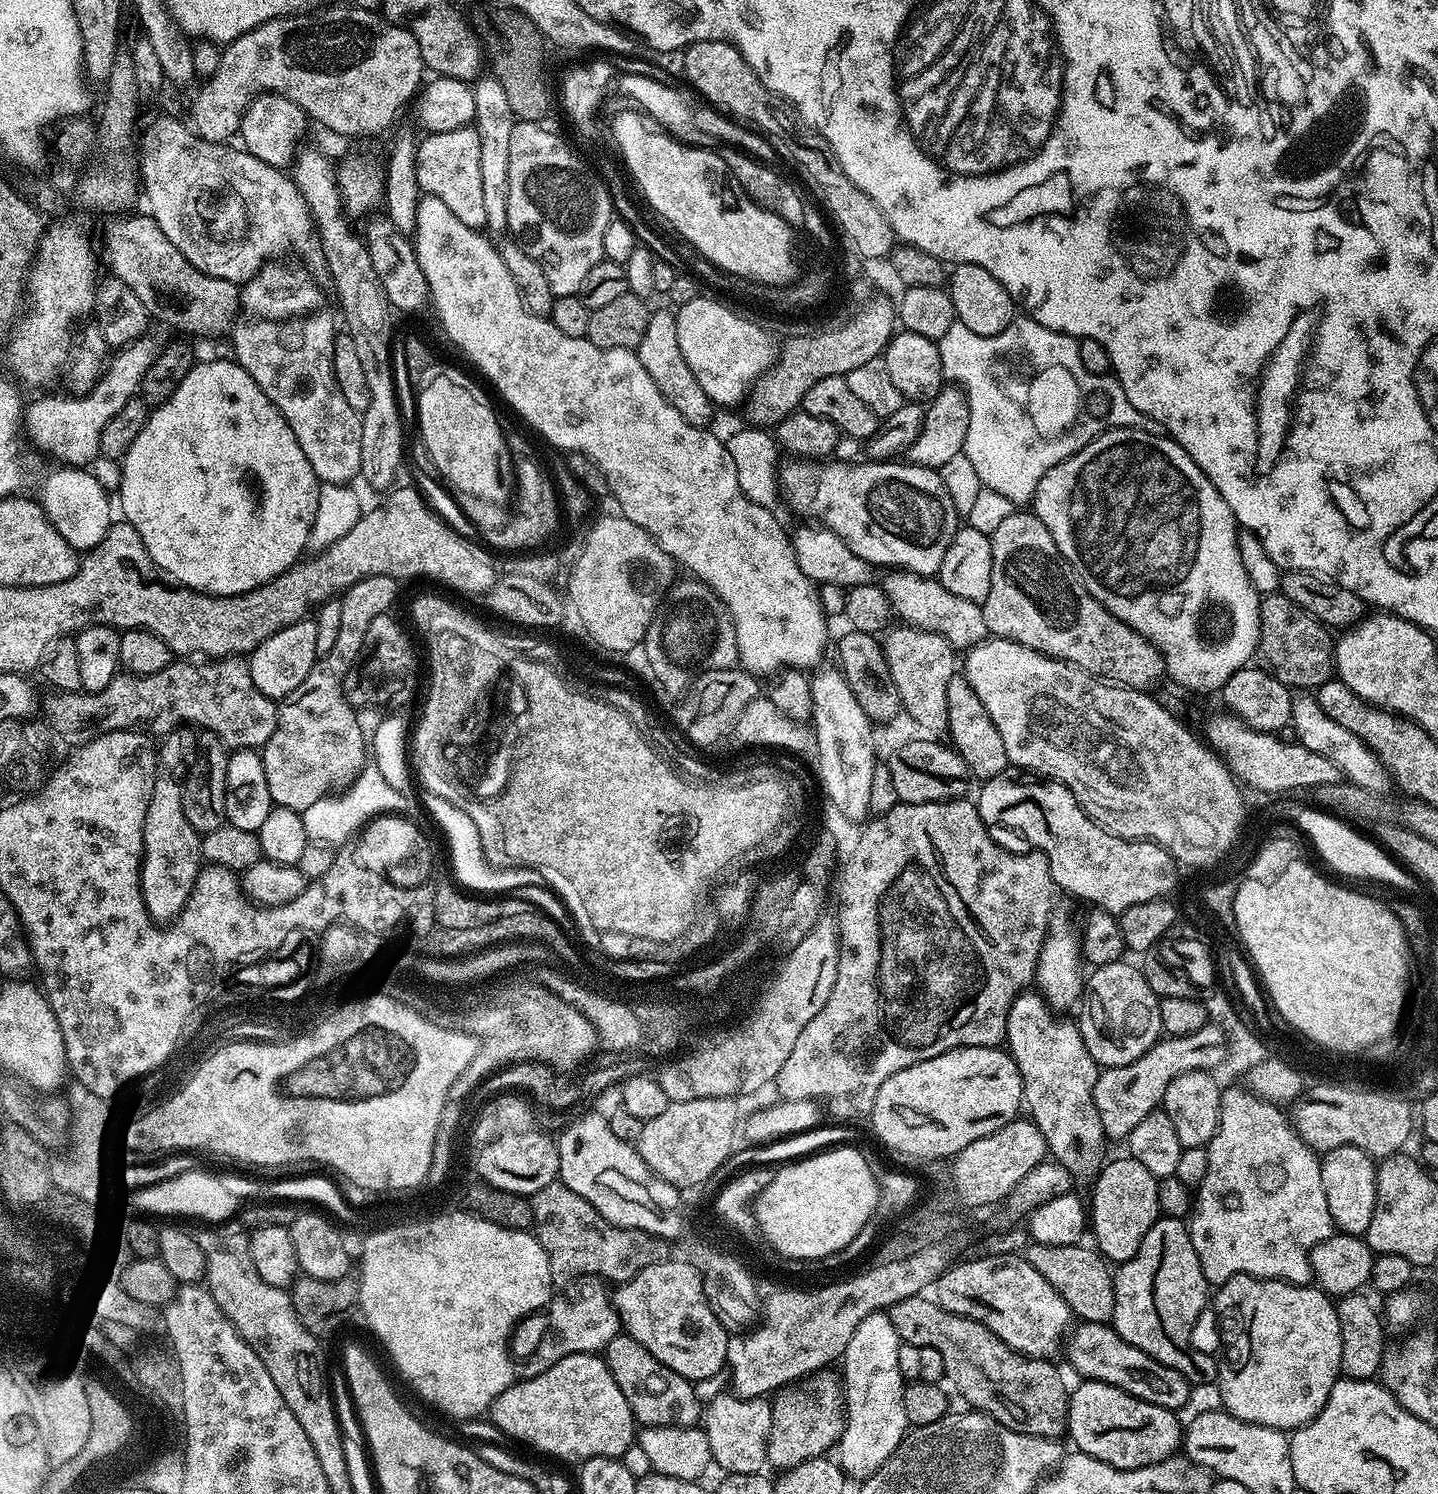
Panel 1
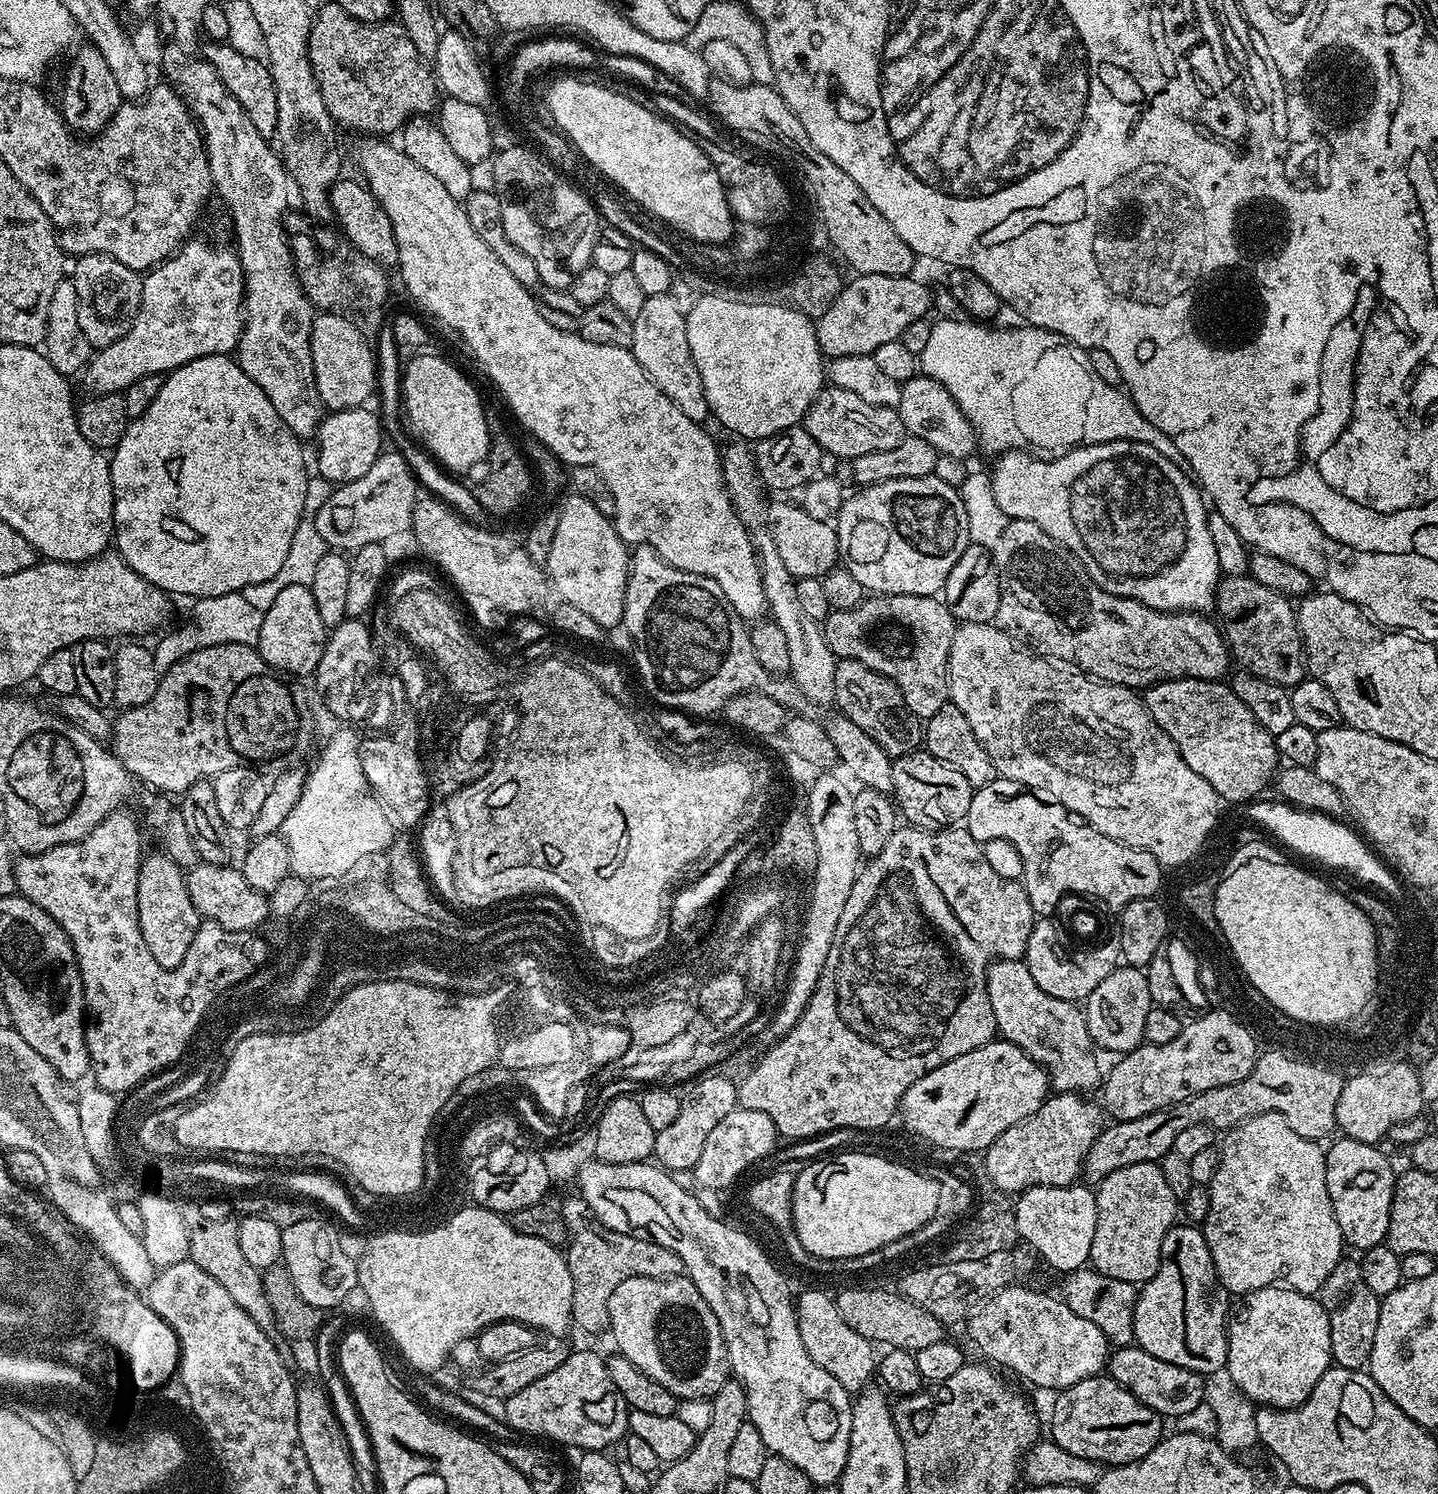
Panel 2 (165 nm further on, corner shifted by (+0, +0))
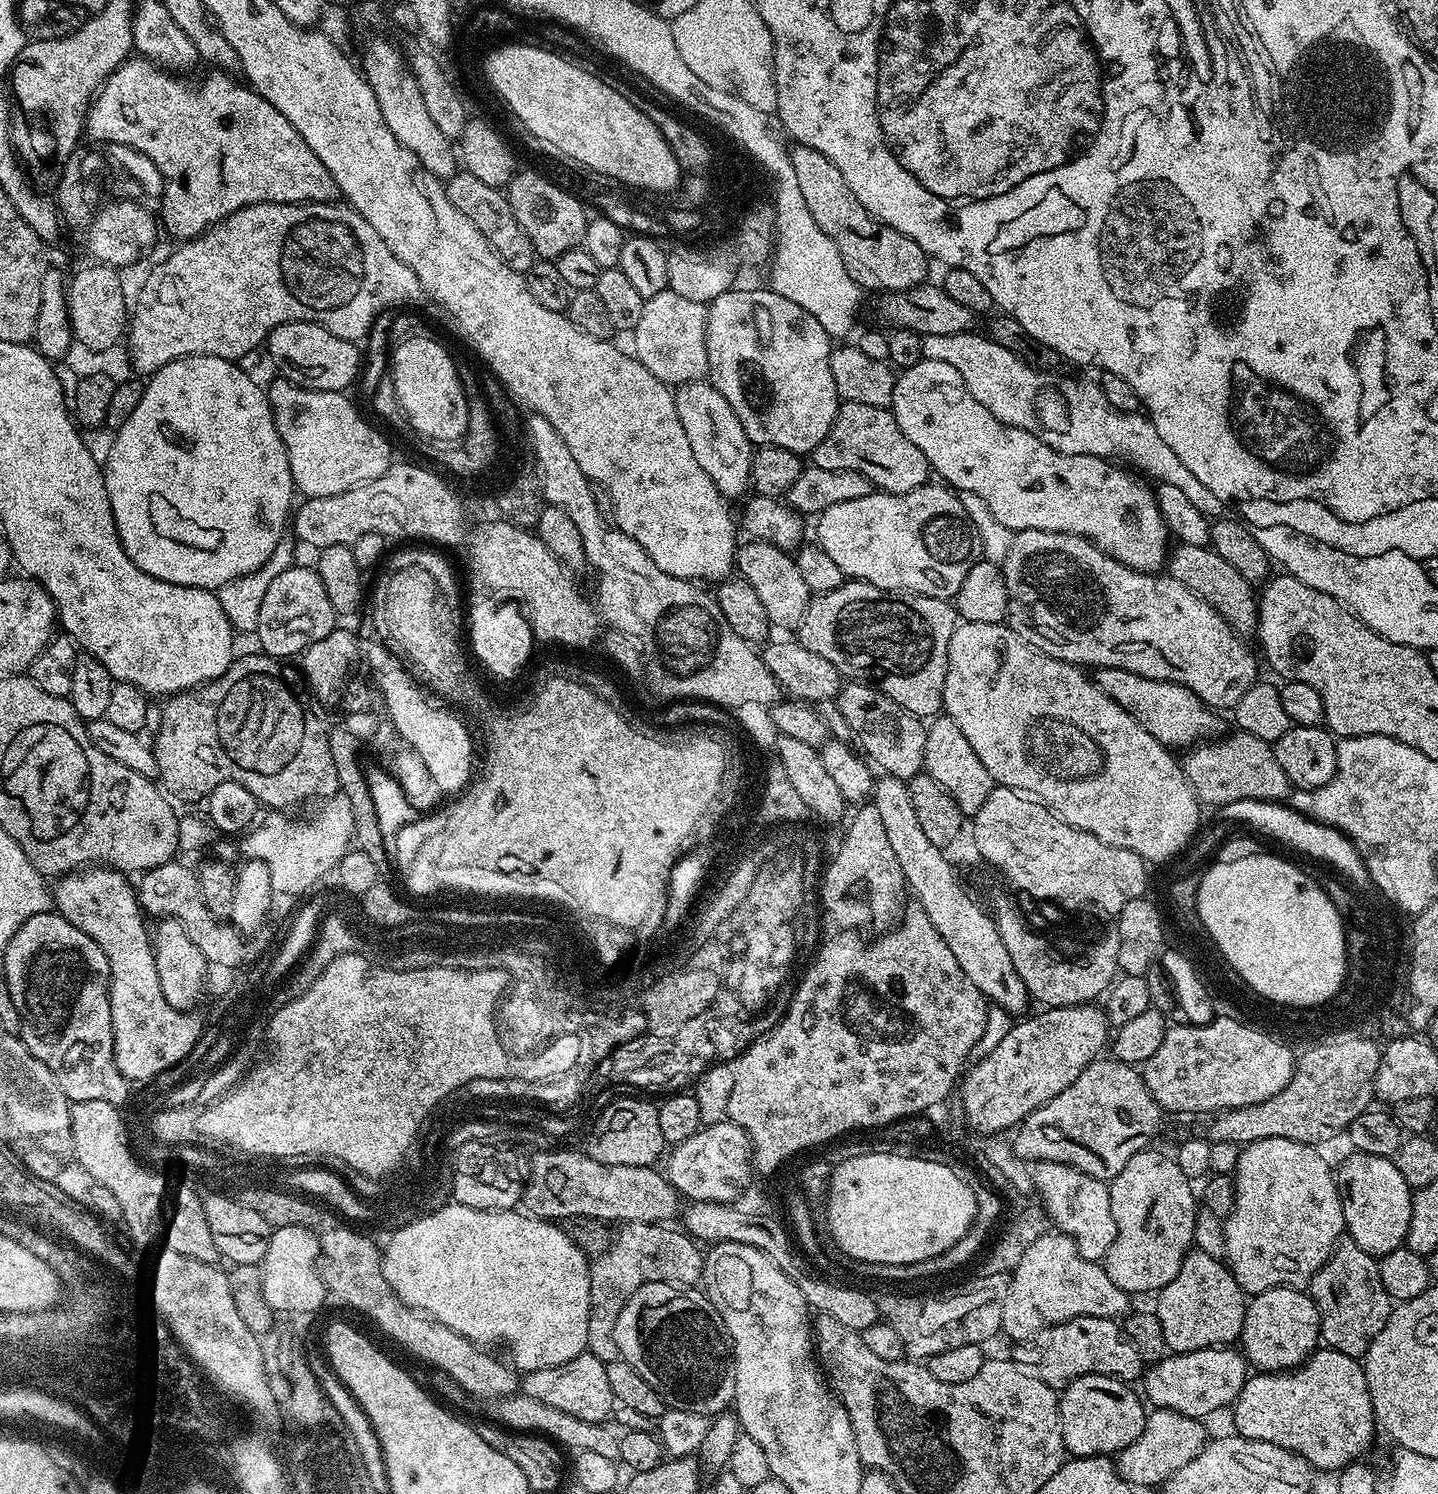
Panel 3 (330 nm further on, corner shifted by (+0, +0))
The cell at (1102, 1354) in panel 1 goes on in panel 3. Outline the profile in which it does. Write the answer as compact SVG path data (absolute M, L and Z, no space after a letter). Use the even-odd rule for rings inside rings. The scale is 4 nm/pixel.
M1221 1346L1218 1348L1203 1348L1193 1352L1178 1352L1165 1355L1163 1360L1155 1361L1152 1369L1145 1371L1142 1376L1142 1396L1153 1409L1165 1408L1178 1414L1203 1418L1212 1410L1229 1407L1233 1403L1234 1394L1239 1393L1246 1379L1246 1357L1243 1351L1232 1350Z

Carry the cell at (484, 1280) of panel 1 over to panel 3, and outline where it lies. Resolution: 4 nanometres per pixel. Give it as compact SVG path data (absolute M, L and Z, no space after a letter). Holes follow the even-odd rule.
M448 1202L445 1208L432 1213L430 1220L426 1214L422 1214L418 1221L404 1228L404 1233L400 1231L399 1236L392 1241L392 1249L387 1256L386 1282L403 1304L419 1310L423 1315L437 1320L439 1324L445 1324L450 1330L462 1334L468 1340L473 1340L477 1346L501 1344L502 1347L509 1348L512 1351L511 1363L524 1372L533 1372L539 1368L562 1366L562 1362L570 1362L570 1358L580 1356L586 1350L586 1322L590 1310L589 1263L589 1257L585 1256L578 1246L574 1246L574 1242L570 1242L570 1238L559 1223L551 1220L537 1220L535 1216L529 1216L520 1210L491 1212Z

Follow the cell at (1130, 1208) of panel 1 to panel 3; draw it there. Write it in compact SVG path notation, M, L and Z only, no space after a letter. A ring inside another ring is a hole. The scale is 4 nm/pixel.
M1145 1150L1134 1154L1126 1166L1122 1166L1119 1174L1108 1184L1110 1194L1110 1214L1114 1214L1116 1223L1116 1237L1110 1246L1107 1256L1102 1263L1106 1274L1110 1274L1110 1282L1118 1286L1124 1292L1159 1293L1178 1274L1186 1254L1194 1248L1194 1222L1196 1221L1196 1209L1198 1196L1192 1193L1193 1181L1182 1174L1178 1162L1171 1155L1164 1152L1152 1152Z

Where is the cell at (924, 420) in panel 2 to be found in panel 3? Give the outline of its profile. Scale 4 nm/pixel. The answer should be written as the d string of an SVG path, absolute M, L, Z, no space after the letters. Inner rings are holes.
M923 359L918 362L918 366L903 369L896 377L890 411L892 417L898 422L902 434L906 434L906 438L910 438L910 442L914 442L914 446L918 446L918 450L922 450L922 454L926 454L929 469L935 475L937 472L941 476L937 477L945 485L951 486L957 493L978 494L978 498L982 498L982 502L986 502L986 506L990 506L990 514L994 514L994 518L998 518L998 522L1002 522L1002 526L1011 528L1013 533L1022 530L1046 530L1047 532L1069 532L1075 536L1087 536L1088 541L1091 544L1097 544L1105 554L1139 572L1156 574L1165 567L1170 553L1168 521L1160 513L1160 504L1156 500L1155 491L1151 487L1147 488L1139 480L1139 478L1141 479L1139 475L1136 477L1131 476L1128 472L1123 472L1116 465L1119 463L1109 462L1103 456L1067 456L1046 446L1046 442L1042 442L1037 436L1026 430L1018 430L1014 426L1005 426L1002 422L998 422L998 418L994 418L994 414L990 414L990 410L986 410L986 406L982 406L982 402L978 402L978 398L974 398L974 394L970 394L970 390L966 390L966 382L962 382L962 374L958 374L958 370L954 370L954 366L950 366L950 362Z

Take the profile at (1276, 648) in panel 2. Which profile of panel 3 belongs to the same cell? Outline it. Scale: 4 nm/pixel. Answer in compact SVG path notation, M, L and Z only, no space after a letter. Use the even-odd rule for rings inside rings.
M1189 544L1175 545L1166 561L1167 575L1176 581L1182 581L1194 593L1207 602L1239 635L1251 635L1256 628L1256 610L1258 598L1253 585L1238 574L1230 562L1226 562L1221 555L1211 547L1190 546Z

